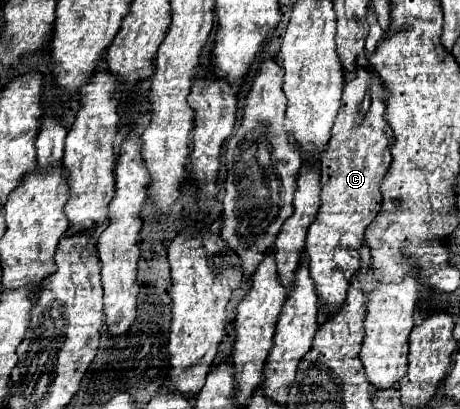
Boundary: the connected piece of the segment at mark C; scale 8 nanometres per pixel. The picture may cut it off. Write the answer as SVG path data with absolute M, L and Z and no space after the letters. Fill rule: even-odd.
M355 67L353 71L347 71L341 109L335 117L327 149L319 155L321 207L317 219L309 227L305 251L309 255L309 271L317 287L319 303L325 305L327 313L335 311L345 301L349 281L359 271L359 253L355 251L363 245L365 227L381 209L381 181L391 165L391 153L387 149L393 141L393 131L385 121L387 93L387 87L373 69ZM365 95L371 97L371 107L367 115L363 115L363 121L357 123L359 105Z

